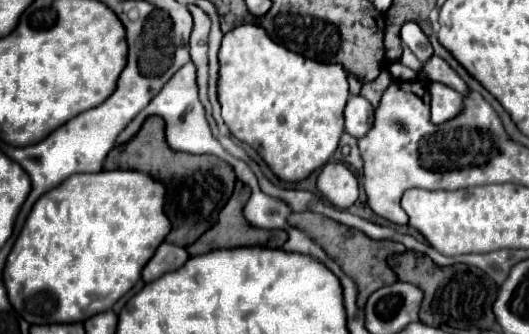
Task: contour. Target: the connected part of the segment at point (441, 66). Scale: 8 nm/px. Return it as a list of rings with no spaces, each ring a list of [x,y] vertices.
[[[433,55],[433,57],[423,65],[423,69],[419,71],[419,77],[417,77],[419,83],[421,83],[421,77],[423,77],[427,83],[443,83],[443,85],[455,89],[457,93],[463,96],[469,92],[467,85],[459,79],[459,75],[457,75],[443,59],[439,59],[437,55]]]

